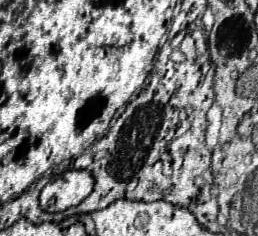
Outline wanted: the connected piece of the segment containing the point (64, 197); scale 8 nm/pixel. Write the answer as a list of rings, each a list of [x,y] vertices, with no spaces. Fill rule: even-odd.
[[[68,170],[50,180],[40,192],[40,208],[46,212],[62,212],[78,206],[94,188],[92,174],[88,170]],[[56,198],[56,206],[48,206],[48,200]]]

